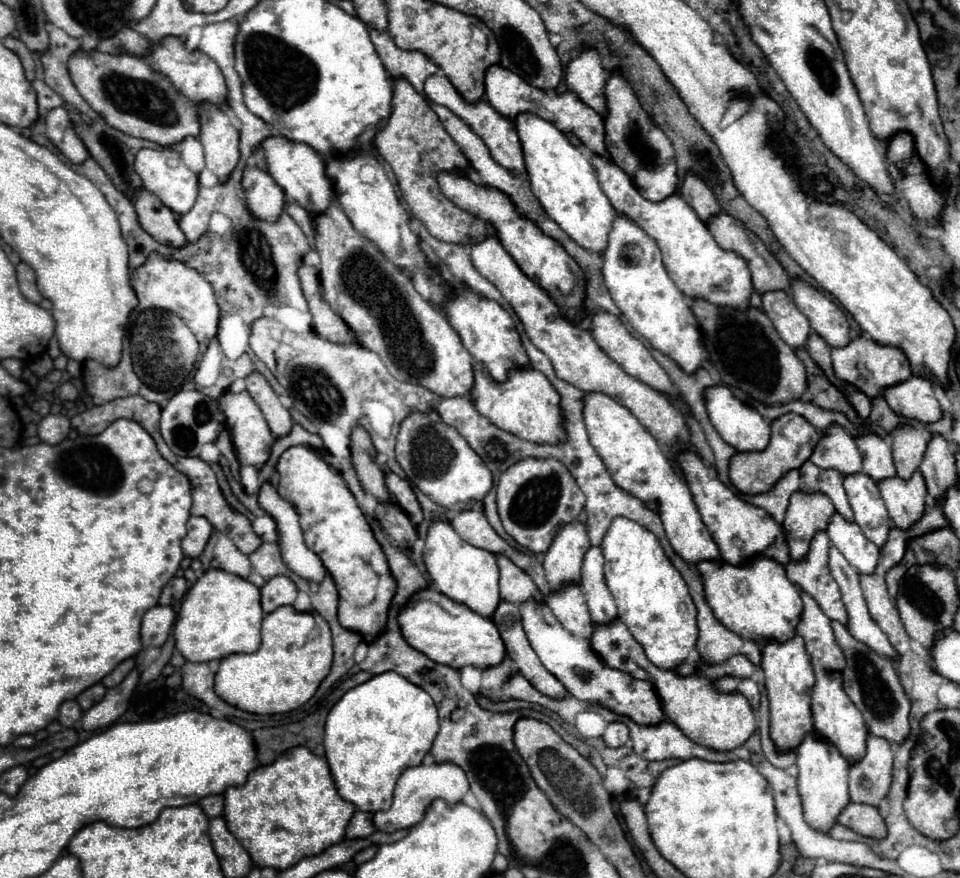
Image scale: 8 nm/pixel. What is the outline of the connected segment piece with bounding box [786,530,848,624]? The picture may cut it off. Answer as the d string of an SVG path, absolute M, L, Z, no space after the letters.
M820 530L812 538L808 554L798 562L792 560L786 566L786 572L788 572L788 578L800 590L810 594L818 602L818 606L830 620L838 620L846 624L848 614L840 600L838 584L834 582L828 570L828 550L830 550L830 538L824 530Z

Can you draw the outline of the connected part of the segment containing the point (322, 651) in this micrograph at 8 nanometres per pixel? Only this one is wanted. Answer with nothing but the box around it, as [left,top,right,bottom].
[216,606,332,714]

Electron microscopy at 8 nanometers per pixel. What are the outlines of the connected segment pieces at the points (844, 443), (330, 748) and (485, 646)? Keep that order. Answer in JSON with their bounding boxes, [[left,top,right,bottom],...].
[[810,424,862,476],[323,672,438,812],[398,588,506,668]]

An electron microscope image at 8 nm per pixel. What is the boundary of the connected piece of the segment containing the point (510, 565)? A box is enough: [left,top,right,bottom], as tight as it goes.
[496,554,544,604]

